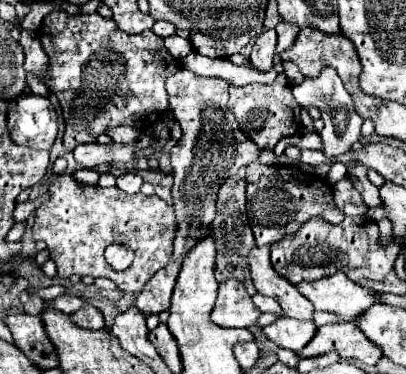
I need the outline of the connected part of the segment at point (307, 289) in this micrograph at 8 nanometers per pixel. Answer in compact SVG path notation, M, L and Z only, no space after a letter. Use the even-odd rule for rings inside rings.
M344 272L316 282L300 282L296 286L316 310L330 312L338 322L352 322L362 316L372 304L380 302L380 294L354 284Z

